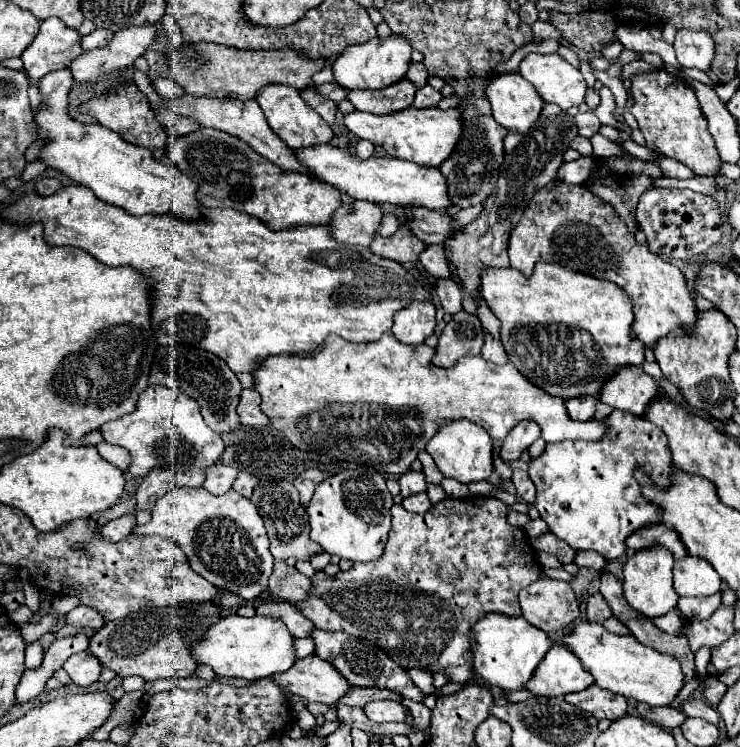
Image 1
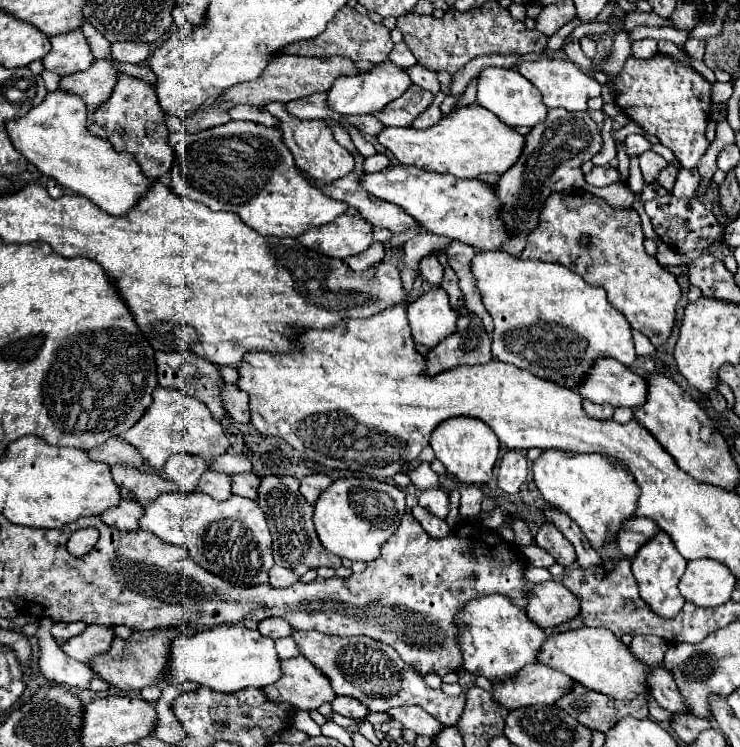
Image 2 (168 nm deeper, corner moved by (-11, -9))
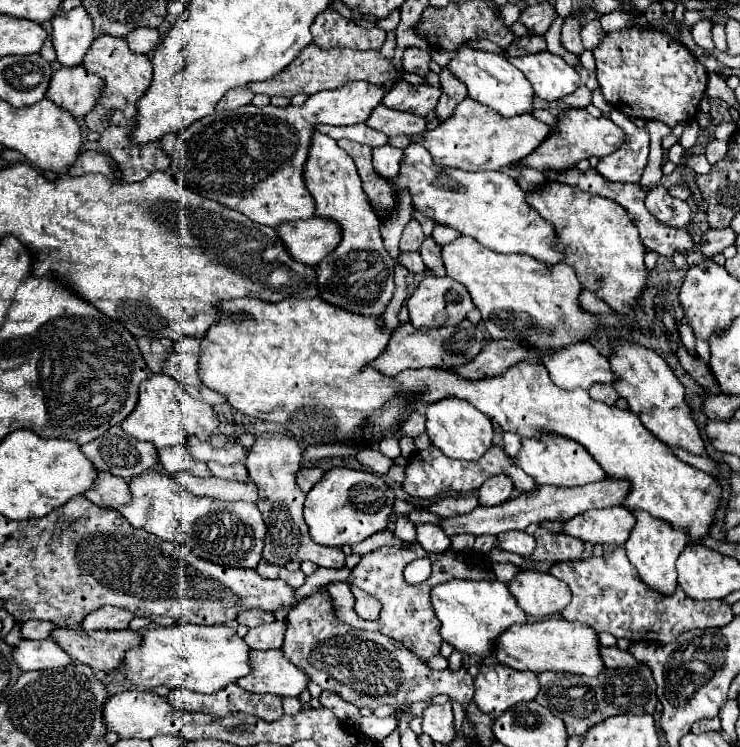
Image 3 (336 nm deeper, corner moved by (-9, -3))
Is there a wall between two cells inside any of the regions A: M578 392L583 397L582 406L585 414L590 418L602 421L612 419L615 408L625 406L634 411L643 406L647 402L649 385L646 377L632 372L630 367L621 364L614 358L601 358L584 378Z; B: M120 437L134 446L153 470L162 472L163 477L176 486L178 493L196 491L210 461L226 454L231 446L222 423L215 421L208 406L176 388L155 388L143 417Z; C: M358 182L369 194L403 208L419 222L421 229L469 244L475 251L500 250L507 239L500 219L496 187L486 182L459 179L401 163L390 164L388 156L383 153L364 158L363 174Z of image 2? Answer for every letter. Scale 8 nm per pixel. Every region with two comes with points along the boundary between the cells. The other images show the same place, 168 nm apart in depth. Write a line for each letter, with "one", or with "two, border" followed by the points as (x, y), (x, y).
A: two, border (583, 398), (595, 403), (607, 403), (613, 409)
B: two, border (209, 461), (187, 452), (176, 452), (163, 464), (162, 472)
C: two, border (390, 164), (377, 171), (363, 171)

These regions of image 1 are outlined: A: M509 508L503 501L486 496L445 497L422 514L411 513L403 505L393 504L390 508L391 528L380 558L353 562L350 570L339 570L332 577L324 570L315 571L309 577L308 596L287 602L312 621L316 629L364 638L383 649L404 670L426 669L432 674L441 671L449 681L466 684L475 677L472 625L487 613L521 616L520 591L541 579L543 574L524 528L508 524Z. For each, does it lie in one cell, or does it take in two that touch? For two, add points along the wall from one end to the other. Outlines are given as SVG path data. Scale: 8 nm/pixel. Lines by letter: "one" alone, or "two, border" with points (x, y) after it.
A: one

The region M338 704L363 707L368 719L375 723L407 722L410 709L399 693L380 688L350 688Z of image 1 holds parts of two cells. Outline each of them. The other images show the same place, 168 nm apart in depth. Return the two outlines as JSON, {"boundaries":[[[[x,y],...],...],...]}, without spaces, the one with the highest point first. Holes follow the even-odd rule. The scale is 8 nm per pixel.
{"boundaries":[[[[350,688],[344,696],[340,697],[338,704],[351,707],[365,707],[371,701],[388,700],[403,701],[399,693],[388,692],[380,688]]],[[[379,700],[366,704],[364,712],[375,723],[407,722],[410,709],[406,701]]]]}

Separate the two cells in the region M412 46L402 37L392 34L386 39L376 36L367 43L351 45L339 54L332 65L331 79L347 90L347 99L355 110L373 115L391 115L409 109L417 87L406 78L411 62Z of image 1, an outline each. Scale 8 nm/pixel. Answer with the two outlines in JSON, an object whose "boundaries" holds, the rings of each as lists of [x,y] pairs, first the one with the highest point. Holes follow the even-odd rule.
{"boundaries":[[[[392,34],[386,39],[376,36],[367,43],[351,45],[339,54],[332,65],[331,79],[347,92],[376,92],[406,78],[411,62],[412,46],[402,37]]],[[[404,78],[376,92],[363,90],[347,92],[347,99],[354,105],[355,110],[384,116],[409,109],[415,99],[416,91],[417,87],[412,81]]]]}

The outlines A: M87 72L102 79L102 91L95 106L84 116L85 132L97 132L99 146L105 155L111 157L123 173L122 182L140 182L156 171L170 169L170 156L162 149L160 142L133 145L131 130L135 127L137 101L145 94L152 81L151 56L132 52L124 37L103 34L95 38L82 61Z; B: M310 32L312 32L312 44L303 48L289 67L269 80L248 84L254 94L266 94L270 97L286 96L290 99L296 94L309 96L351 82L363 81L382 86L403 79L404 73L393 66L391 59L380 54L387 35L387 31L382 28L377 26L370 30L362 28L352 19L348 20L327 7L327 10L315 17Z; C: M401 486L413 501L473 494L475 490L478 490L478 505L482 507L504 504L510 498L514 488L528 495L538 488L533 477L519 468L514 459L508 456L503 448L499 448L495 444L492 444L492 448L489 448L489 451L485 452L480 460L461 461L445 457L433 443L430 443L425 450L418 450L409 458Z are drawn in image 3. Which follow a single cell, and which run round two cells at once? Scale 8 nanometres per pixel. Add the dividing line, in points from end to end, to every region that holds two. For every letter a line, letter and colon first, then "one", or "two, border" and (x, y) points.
A: one
B: two, border (312, 43), (323, 48), (341, 46), (359, 50), (379, 51)
C: two, border (514, 487), (512, 481), (504, 473), (497, 473), (488, 477), (478, 489)

